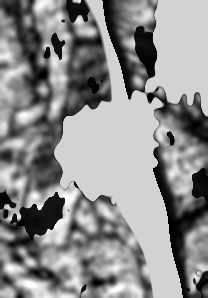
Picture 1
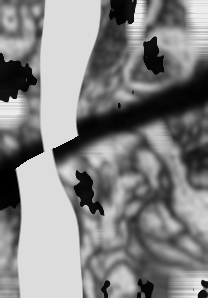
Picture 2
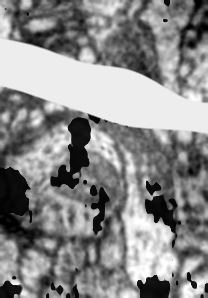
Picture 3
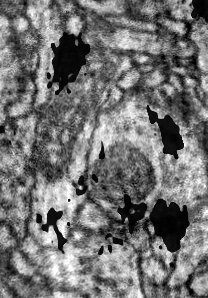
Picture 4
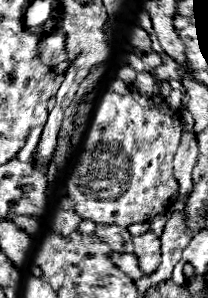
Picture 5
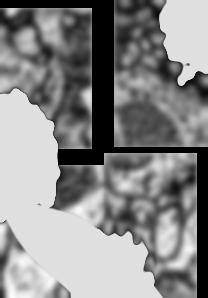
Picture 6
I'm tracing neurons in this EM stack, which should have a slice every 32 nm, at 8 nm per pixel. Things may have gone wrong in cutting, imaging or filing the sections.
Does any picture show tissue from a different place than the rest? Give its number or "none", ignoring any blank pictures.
2

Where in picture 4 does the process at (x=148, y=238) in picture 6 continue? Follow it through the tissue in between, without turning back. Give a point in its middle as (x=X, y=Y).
(x=153, y=268)

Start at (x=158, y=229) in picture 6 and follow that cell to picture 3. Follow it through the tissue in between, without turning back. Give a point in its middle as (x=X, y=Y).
(x=35, y=264)

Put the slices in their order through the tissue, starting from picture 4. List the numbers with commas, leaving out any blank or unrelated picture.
4, 1, 3, 5, 6

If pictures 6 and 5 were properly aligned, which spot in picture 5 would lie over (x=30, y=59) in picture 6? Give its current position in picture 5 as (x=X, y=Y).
(x=52, y=67)

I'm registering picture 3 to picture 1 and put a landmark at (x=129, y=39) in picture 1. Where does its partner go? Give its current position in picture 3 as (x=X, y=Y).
(x=86, y=3)

